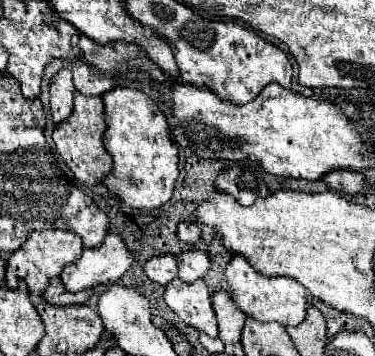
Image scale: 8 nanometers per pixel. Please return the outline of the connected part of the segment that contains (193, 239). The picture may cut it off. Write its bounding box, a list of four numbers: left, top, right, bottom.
[176,224,200,244]

